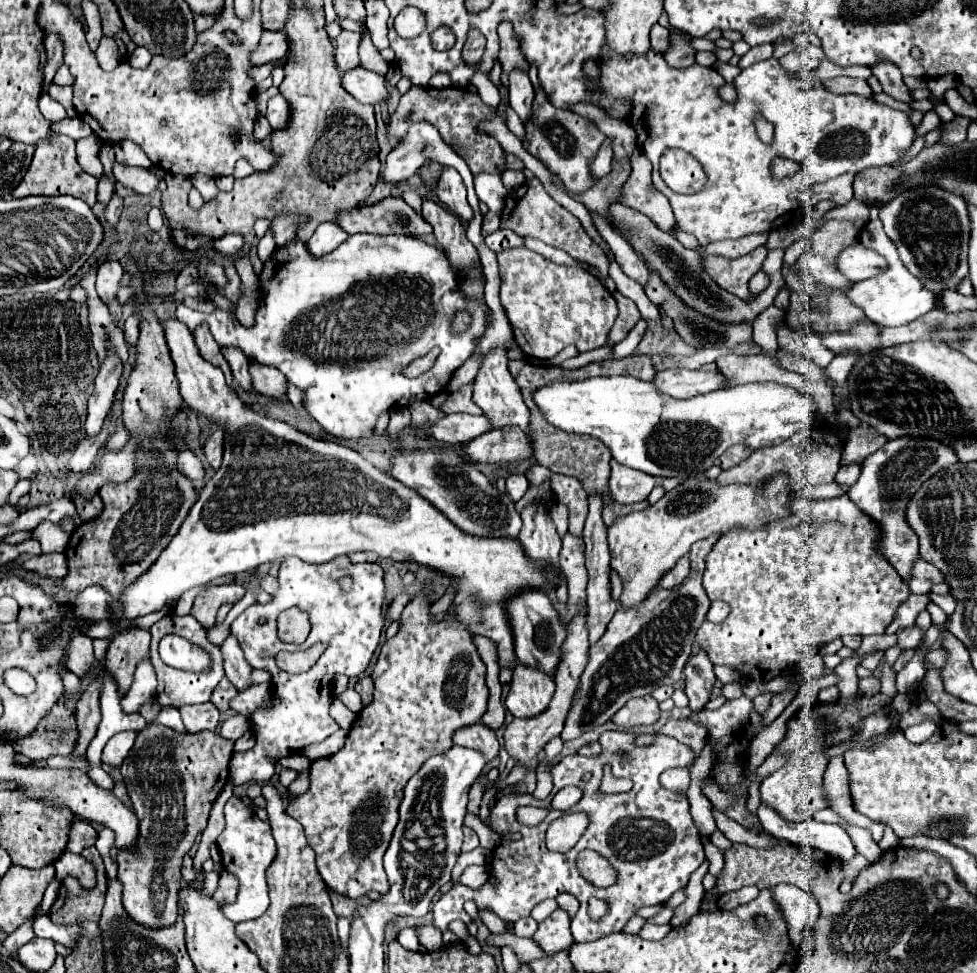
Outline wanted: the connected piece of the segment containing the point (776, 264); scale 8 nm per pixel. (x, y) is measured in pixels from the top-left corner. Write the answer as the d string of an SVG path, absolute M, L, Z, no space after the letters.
M612 205L612 215L614 215L614 229L618 235L622 235L632 249L642 255L646 259L646 263L650 263L650 269L654 269L656 273L660 273L660 277L668 283L668 287L692 309L700 311L702 315L708 315L712 319L718 321L726 321L726 323L742 323L742 321L750 321L754 315L760 315L764 309L768 309L774 301L774 297L778 295L778 291L786 285L784 277L782 277L782 257L784 257L784 249L774 249L768 251L766 259L764 259L762 270L770 277L770 285L766 287L766 291L762 291L762 295L758 295L758 299L754 299L752 303L738 299L736 295L720 289L710 275L704 271L702 267L702 257L698 251L686 249L684 245L680 245L674 235L664 233L662 229L658 229L644 213L630 209L626 205Z

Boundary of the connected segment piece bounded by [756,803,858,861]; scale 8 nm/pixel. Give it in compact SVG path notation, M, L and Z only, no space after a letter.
M760 803L756 815L768 833L778 839L786 839L794 845L820 849L824 853L840 857L842 861L850 861L858 853L840 825L818 823L812 819L802 823L790 823L788 819L782 819L772 807L766 807L766 803Z

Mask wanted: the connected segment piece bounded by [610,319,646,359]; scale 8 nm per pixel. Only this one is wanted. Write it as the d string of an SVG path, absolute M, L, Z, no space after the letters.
M642 319L642 321L634 327L634 331L630 331L628 339L626 339L626 341L622 341L622 343L618 343L618 345L612 349L612 357L610 357L610 359L622 359L622 357L632 355L632 353L634 353L634 349L638 347L638 343L640 343L640 339L642 339L644 331L646 331L646 321Z

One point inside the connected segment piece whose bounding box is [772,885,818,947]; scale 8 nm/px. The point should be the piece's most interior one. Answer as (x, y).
(800, 910)

